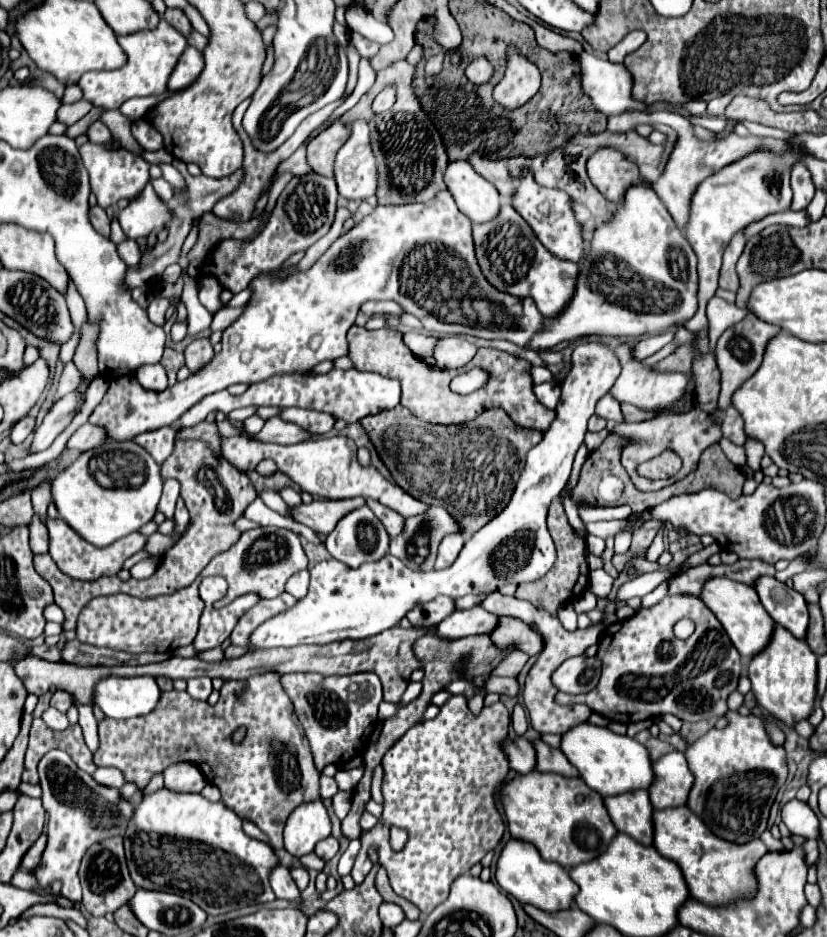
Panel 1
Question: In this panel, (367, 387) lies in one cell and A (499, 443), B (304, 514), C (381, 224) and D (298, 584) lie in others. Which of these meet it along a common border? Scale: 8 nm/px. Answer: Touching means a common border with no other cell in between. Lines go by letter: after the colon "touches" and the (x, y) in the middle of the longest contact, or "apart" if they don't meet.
A: touches (378, 413)
B: apart
C: touches (279, 373)
D: apart

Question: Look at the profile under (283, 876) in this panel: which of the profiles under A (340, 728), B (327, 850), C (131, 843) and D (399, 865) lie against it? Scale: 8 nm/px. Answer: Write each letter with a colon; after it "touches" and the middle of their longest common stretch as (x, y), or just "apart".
A: apart
B: apart
C: touches (269, 881)
D: apart

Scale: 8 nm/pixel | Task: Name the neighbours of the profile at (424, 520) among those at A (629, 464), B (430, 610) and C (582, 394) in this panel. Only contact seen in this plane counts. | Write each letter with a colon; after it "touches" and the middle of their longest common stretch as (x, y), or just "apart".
A: apart
B: apart
C: touches (407, 565)

